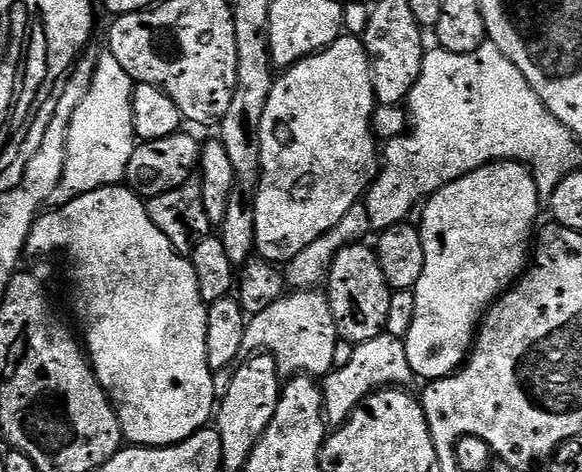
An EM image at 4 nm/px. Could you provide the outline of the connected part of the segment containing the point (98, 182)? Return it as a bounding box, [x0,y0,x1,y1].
[47,51,138,206]

